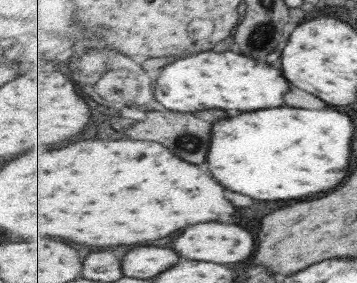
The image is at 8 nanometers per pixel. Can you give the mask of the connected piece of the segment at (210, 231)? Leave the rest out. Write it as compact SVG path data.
M203 222L199 226L191 226L179 238L173 240L173 248L183 258L195 258L205 262L223 262L223 264L239 264L247 260L255 250L255 238L249 230L237 224L221 224L221 222Z

